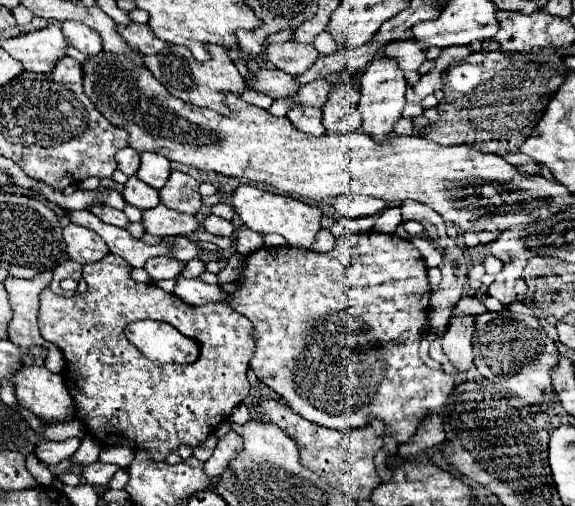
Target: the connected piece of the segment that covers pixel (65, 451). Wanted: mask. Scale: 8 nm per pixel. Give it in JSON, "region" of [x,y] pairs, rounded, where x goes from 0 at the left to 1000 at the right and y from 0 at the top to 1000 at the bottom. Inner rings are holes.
{"region":[[[115,868],[115,872],[73,872],[59,883],[59,899],[77,919],[104,915],[108,907],[125,903],[139,883],[139,868]]]}

